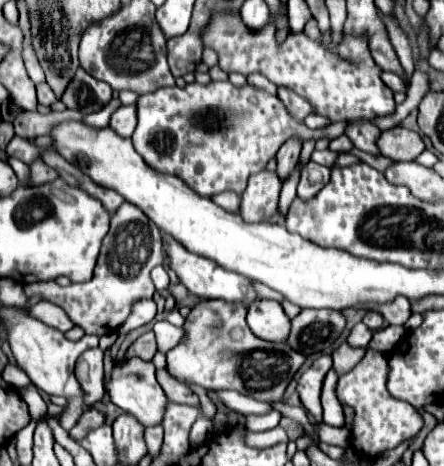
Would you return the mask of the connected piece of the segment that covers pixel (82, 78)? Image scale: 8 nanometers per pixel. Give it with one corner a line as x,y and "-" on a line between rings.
82,67
76,71
76,77
70,81
62,95
62,103
68,109
78,109
84,115
100,111
110,99
112,99
110,85
94,79

